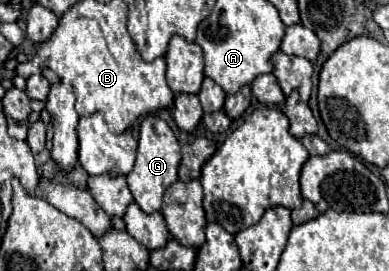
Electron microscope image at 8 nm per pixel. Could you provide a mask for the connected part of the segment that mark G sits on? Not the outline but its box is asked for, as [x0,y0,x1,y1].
[128,115,180,213]

